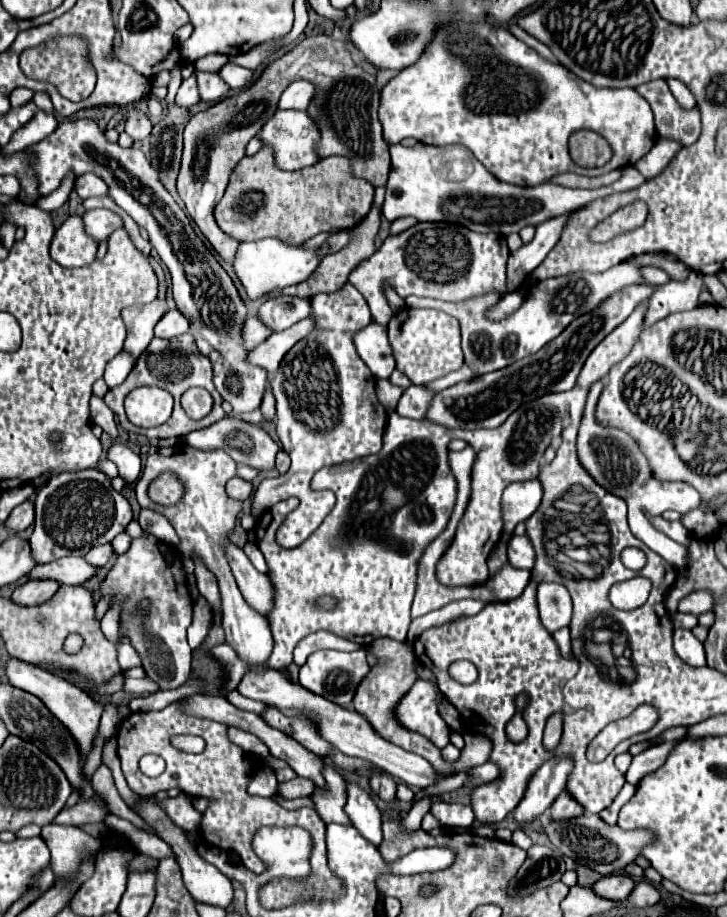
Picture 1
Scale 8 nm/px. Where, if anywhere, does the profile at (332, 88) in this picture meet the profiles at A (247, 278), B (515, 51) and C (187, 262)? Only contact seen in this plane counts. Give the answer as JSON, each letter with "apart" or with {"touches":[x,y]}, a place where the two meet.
{"A":{"touches":[235,252]},"B":{"touches":[380,121]},"C":{"touches":[185,211]}}

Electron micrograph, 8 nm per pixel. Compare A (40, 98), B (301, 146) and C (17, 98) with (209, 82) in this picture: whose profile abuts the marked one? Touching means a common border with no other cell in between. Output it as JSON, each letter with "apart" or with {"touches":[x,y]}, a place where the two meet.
{"A":"apart","B":"apart","C":"apart"}

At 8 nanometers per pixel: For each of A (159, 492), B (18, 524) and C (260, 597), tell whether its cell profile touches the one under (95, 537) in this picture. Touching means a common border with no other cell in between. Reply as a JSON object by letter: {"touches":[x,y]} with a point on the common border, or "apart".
{"A":"apart","B":{"touches":[34,512]},"C":"apart"}

